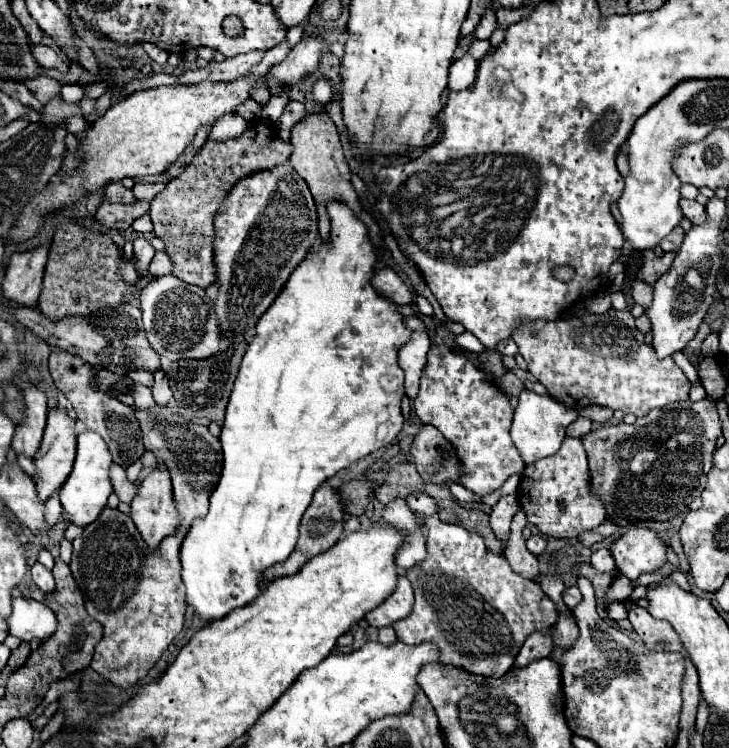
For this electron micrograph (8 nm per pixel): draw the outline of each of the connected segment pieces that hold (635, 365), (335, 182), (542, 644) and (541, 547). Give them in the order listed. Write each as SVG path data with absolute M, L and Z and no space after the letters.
M613 311L601 315L581 315L581 317L567 317L567 319L553 319L553 321L541 321L533 319L527 323L521 323L517 331L513 331L513 341L519 347L519 353L527 361L529 373L541 381L549 395L553 395L557 401L565 403L571 409L585 409L587 405L601 405L609 409L621 409L623 413L633 413L635 417L647 415L651 409L665 407L673 401L687 401L691 383L677 367L677 363L671 357L665 357L663 361L657 359L651 345L645 343L643 333L635 327L635 319L631 311Z
M319 111L319 113L309 115L305 121L297 123L293 127L293 131L291 131L291 143L295 147L295 151L291 155L291 163L293 163L295 171L307 181L307 185L309 185L309 189L313 193L315 205L317 205L317 213L319 213L319 237L321 239L327 239L329 237L327 201L339 199L339 201L345 201L351 207L351 211L355 211L355 215L369 227L369 235L371 235L375 247L379 247L379 239L377 239L379 237L379 229L375 225L375 219L363 209L357 191L345 179L345 177L351 177L351 169L349 169L349 163L347 163L347 159L343 155L339 133L337 133L337 127L331 121L331 117L325 111Z
M549 629L535 631L533 635L527 637L527 641L521 647L521 651L519 651L513 667L527 667L531 661L537 661L541 657L549 657L551 649L553 649L553 641L551 641Z
M533 535L533 537L529 537L527 539L527 549L533 553L533 555L541 555L543 551L545 551L545 537L541 537L541 535Z

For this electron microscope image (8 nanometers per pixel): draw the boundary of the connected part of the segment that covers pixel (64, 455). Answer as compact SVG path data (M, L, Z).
M51 409L49 417L47 417L43 441L41 441L41 451L37 451L37 461L33 461L35 487L37 487L37 495L41 495L41 503L45 503L53 493L57 493L61 483L65 483L65 479L69 477L73 461L75 461L75 443L77 443L75 421L67 415L67 411Z

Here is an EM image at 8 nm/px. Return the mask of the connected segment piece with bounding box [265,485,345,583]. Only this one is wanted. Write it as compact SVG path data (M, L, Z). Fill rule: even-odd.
M321 485L315 491L311 505L307 507L307 511L305 511L305 515L301 519L299 541L297 541L297 545L293 549L293 555L289 555L289 559L285 563L275 563L273 567L269 567L269 571L265 571L265 583L273 581L277 577L285 577L285 575L297 573L311 557L331 549L339 541L339 535L343 531L343 523L345 523L345 513L343 513L343 507L341 507L341 501L339 501L337 493L329 485Z

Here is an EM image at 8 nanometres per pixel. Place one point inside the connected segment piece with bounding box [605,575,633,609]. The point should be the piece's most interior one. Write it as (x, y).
(621, 588)

